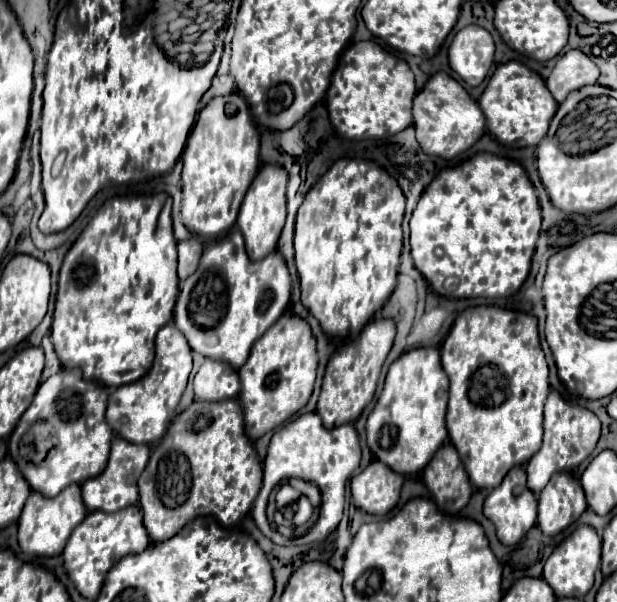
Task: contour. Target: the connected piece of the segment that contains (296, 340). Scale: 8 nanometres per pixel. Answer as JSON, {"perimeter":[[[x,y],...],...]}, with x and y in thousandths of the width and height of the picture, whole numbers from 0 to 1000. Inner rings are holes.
{"perimeter":[[[460,522],[441,545],[434,545],[434,551],[408,575],[402,601],[386,615],[395,714],[405,731],[418,731],[496,674],[509,645],[514,610],[512,565],[489,528]]]}

